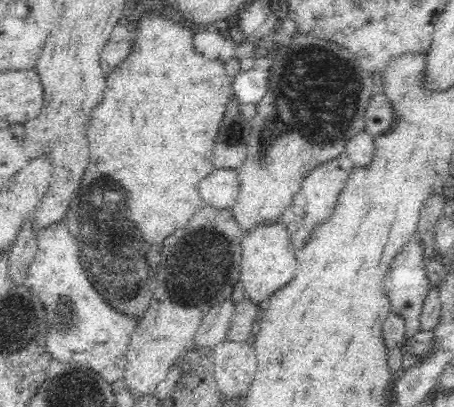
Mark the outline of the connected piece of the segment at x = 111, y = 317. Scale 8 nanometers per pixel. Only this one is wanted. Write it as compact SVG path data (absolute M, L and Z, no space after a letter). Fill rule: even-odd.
M62 221L40 229L37 235L38 251L23 284L46 309L46 352L51 359L86 366L111 384L124 374L125 354L138 319L114 310L86 280L77 241Z

